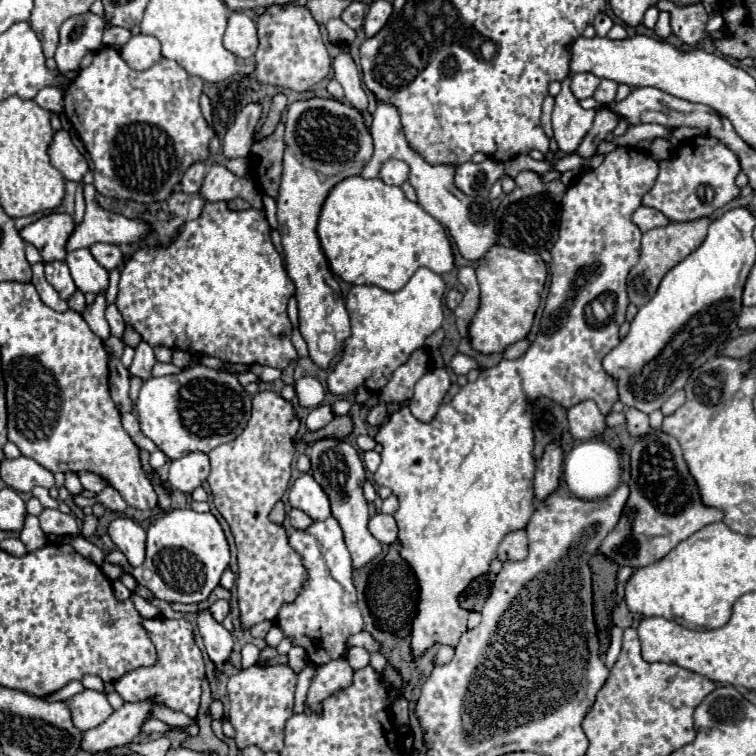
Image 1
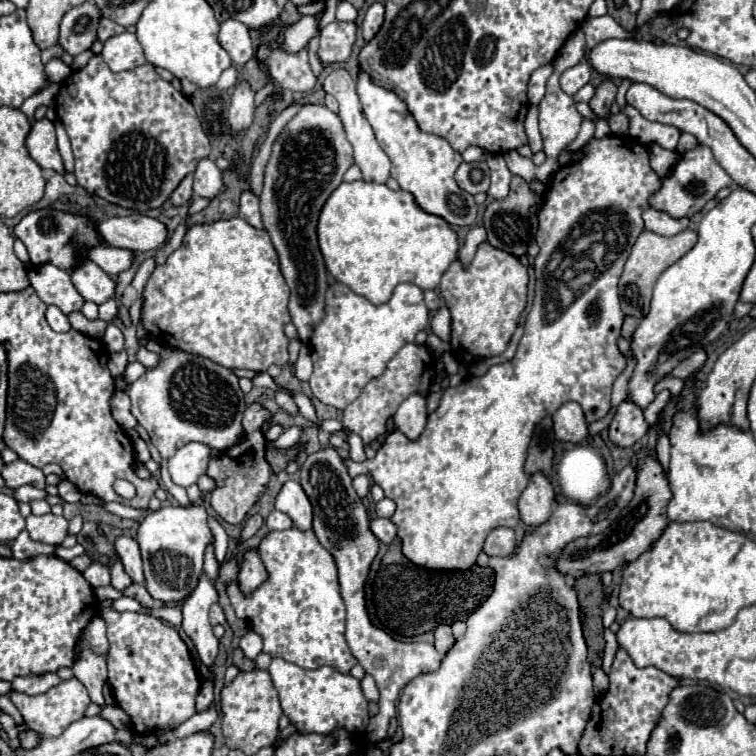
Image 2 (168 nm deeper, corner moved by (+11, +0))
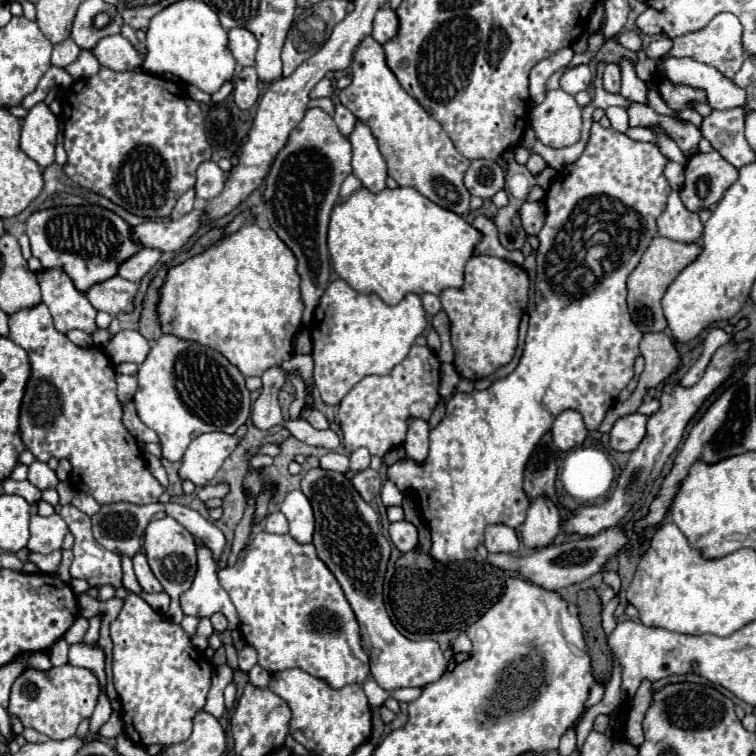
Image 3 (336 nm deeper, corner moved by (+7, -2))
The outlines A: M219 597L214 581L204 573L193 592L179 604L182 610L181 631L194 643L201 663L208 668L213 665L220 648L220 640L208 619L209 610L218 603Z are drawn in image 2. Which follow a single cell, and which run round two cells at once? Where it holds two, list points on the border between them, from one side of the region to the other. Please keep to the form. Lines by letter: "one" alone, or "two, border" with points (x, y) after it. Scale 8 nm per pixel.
A: one

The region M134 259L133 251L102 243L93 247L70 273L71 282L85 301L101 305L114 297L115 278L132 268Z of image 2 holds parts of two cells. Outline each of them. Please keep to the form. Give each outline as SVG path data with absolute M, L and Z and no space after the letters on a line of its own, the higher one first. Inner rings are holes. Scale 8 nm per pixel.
M102 243L97 247L93 247L87 253L87 257L93 263L96 263L112 278L124 272L126 269L132 268L135 254L131 250L126 250L117 247L110 247Z
M83 258L78 267L70 273L71 282L85 301L101 305L115 295L117 283L97 265Z

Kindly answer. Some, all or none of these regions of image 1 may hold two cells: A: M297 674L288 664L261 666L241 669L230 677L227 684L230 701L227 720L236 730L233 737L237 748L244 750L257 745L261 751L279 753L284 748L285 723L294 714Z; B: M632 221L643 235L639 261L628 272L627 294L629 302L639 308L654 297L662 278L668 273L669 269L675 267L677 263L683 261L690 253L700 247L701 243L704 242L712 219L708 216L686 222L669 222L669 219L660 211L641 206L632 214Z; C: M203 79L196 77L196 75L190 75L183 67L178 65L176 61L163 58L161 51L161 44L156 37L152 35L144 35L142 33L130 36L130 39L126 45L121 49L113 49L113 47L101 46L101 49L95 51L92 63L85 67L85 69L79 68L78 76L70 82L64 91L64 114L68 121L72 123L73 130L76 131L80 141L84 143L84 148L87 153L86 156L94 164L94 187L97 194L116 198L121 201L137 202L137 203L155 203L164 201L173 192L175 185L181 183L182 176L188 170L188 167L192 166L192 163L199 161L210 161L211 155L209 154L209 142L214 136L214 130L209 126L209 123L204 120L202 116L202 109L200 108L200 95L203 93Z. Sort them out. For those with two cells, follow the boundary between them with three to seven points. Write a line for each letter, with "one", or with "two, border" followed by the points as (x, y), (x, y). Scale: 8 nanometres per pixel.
A: one
B: two, border (669, 222), (662, 226), (650, 228), (643, 234)
C: two, border (119, 50), (119, 55), (132, 68), (139, 71), (162, 58)

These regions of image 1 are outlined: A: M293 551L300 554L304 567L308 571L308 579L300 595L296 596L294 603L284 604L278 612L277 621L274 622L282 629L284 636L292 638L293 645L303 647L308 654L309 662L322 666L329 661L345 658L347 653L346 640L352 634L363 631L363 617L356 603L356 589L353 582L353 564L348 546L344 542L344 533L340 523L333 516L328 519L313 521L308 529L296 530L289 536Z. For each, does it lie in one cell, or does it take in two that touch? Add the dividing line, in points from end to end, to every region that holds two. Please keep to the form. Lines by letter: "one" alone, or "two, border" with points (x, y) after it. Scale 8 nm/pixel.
A: one

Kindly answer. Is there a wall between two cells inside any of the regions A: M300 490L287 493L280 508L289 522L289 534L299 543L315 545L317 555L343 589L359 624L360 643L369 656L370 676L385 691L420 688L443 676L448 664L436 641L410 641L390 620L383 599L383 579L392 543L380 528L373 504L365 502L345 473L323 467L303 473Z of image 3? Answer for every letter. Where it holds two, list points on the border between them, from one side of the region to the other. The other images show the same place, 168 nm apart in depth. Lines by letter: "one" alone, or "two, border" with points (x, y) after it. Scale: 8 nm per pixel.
A: two, border (299, 490), (306, 496), (312, 509), (315, 522), (312, 541)

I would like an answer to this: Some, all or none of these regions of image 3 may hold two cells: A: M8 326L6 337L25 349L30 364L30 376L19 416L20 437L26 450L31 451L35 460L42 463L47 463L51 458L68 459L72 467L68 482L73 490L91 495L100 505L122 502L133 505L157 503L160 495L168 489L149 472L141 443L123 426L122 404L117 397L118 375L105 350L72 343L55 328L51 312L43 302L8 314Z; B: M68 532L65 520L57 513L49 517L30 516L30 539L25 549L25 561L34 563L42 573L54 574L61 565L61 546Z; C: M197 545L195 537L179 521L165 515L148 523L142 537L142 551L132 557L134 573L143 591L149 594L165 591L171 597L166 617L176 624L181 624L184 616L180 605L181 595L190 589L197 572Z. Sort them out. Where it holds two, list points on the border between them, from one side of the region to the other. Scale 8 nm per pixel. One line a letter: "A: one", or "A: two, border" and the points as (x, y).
A: one
B: two, border (60, 550), (53, 550), (47, 553), (33, 550), (27, 552)
C: two, border (142, 550), (150, 571), (164, 590)

